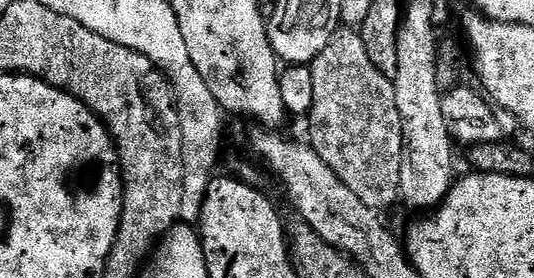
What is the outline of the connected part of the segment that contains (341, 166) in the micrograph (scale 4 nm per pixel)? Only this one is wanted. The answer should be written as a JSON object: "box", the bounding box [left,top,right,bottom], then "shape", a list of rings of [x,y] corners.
{"box":[306,29,403,213],"shape":[[[339,29],[321,49],[321,53],[310,63],[313,73],[313,105],[310,115],[306,116],[307,131],[311,134],[309,145],[345,181],[369,209],[380,213],[386,212],[386,207],[391,207],[400,202],[399,186],[401,185],[401,153],[403,152],[403,134],[401,133],[401,113],[397,113],[397,93],[394,82],[381,73],[365,49],[362,34],[355,29]]]}

